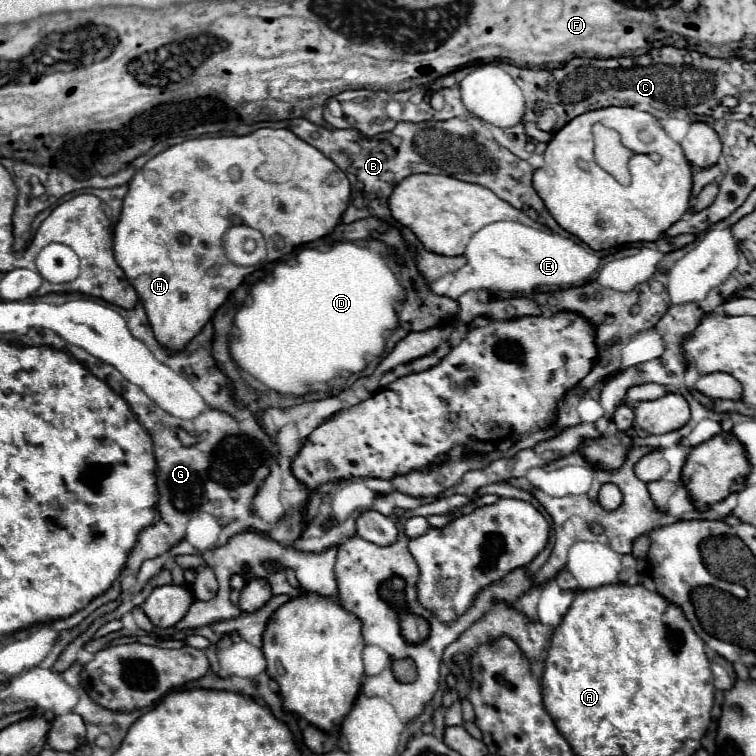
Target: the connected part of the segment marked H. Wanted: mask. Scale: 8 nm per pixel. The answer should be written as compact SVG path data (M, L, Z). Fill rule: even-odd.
M258 129L244 136L190 137L184 143L168 147L160 155L152 157L130 181L122 215L113 228L114 259L140 297L156 341L168 351L178 353L200 333L200 329L210 321L214 311L227 300L228 295L256 270L255 267L234 265L228 261L222 247L222 237L230 227L248 225L258 229L264 238L276 235L283 237L285 255L304 243L330 235L340 223L348 203L350 183L346 173L318 149L290 133L289 129ZM264 137L286 141L298 155L290 181L268 183L258 177L258 169L262 169L264 161L258 141Z

